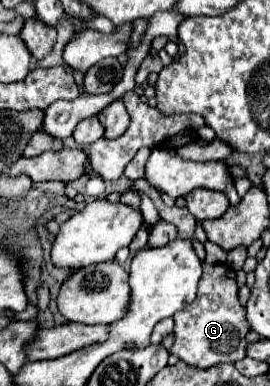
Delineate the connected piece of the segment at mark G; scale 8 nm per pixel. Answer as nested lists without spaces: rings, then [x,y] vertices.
[[[205,264],[195,304],[183,308],[183,312],[175,312],[173,320],[175,344],[169,352],[177,354],[183,362],[197,368],[211,368],[221,362],[237,362],[245,358],[245,334],[249,332],[249,324],[245,320],[245,310],[241,308],[237,298],[235,272],[229,266]]]

